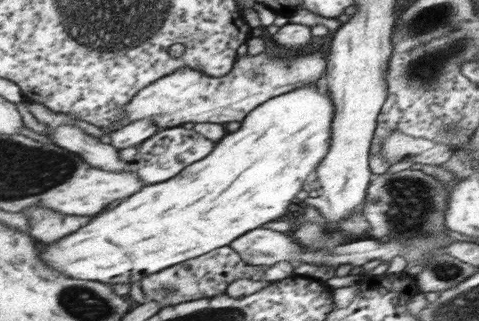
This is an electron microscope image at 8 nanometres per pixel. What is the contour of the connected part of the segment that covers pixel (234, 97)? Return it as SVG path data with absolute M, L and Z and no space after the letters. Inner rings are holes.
M321 51L297 57L281 57L281 53L264 52L256 56L241 56L232 71L223 77L211 77L201 70L182 67L143 88L126 107L126 118L130 123L149 118L157 122L161 129L189 125L189 122L193 122L193 125L197 125L197 122L242 123L256 107L273 97L317 81L327 67L328 55Z

